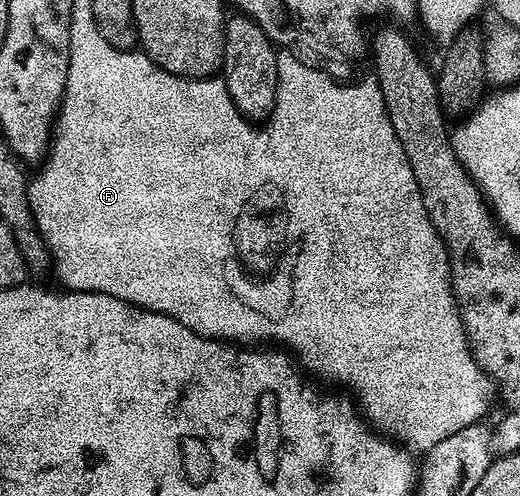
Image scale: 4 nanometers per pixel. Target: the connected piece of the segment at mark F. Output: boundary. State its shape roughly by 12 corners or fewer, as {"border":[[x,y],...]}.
{"border":[[75,16],[52,271],[424,454],[495,400],[372,79]]}

